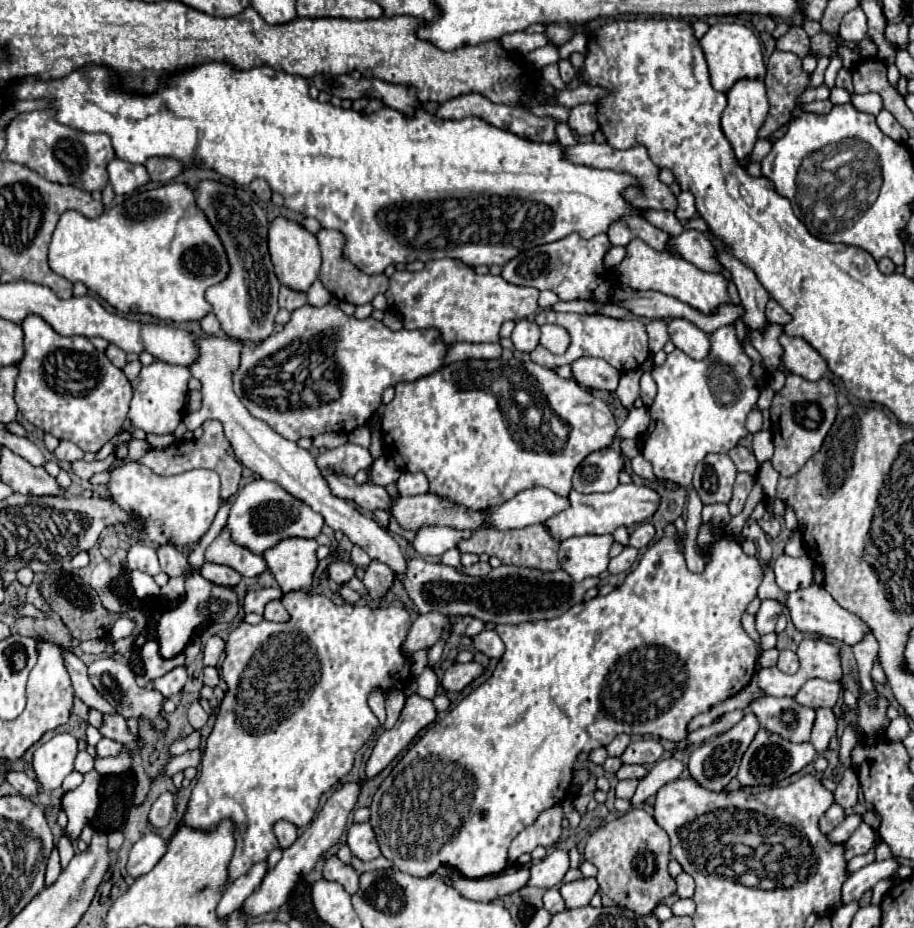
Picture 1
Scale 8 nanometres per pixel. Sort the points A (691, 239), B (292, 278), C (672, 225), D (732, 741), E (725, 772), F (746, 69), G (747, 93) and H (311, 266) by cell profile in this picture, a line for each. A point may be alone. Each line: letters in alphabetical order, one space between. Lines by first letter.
A
B H
C
D E
F
G

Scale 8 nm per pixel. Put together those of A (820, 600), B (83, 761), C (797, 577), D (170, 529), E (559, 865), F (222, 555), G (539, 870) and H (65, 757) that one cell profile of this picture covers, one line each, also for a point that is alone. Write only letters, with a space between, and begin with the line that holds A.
A
B
C
D
E G
F
H

